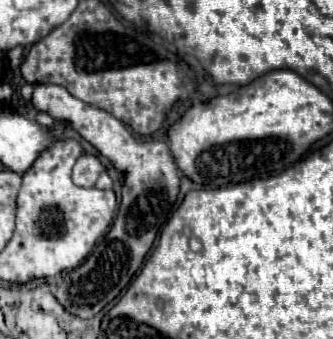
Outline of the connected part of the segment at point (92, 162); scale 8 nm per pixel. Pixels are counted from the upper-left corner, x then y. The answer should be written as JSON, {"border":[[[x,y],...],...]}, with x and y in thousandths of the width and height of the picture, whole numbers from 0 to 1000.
{"border":[[[255,457],[219,493],[219,540],[237,552],[279,552],[303,504],[309,504],[303,475],[285,457]]]}

